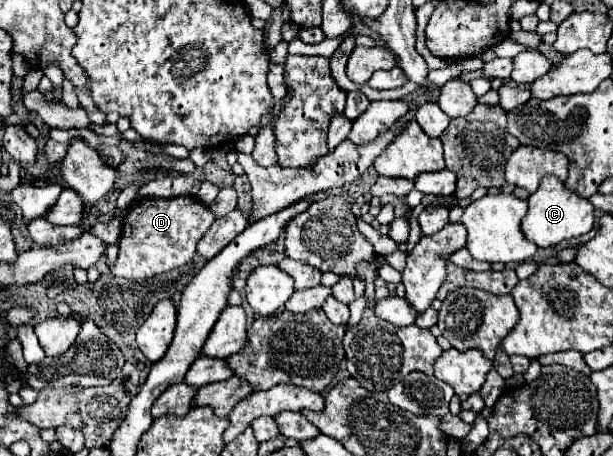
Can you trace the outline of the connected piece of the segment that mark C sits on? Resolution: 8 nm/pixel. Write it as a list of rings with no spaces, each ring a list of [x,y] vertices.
[[[546,175],[540,187],[528,197],[528,213],[522,219],[522,233],[538,247],[552,247],[564,239],[584,235],[594,225],[594,207],[588,199],[574,195],[556,175]]]

